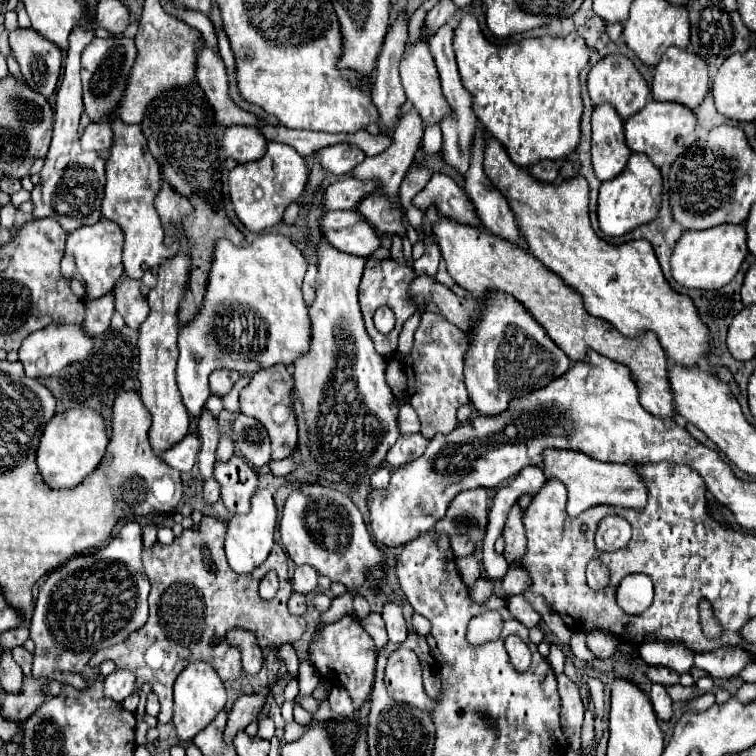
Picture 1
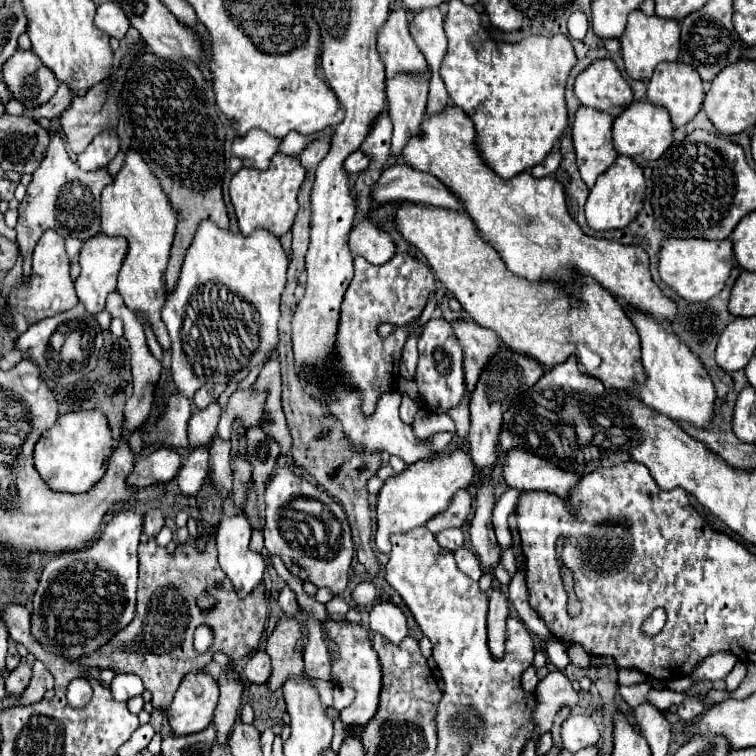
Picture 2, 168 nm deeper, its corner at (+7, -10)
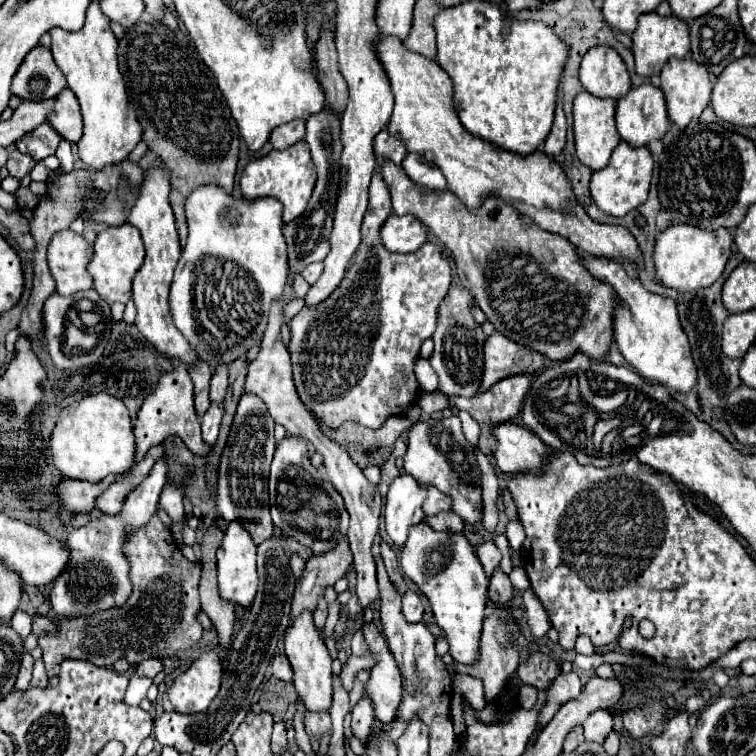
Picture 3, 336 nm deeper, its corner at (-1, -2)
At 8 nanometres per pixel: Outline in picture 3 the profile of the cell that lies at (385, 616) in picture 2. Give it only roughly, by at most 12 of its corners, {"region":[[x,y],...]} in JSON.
{"region":[[415,592],[403,596],[407,622],[423,618],[423,604]]}

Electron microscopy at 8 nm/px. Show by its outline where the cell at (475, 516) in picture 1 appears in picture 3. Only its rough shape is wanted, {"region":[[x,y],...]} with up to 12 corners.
{"region":[[433,486],[427,488],[423,512],[439,514],[451,510],[451,498]]}

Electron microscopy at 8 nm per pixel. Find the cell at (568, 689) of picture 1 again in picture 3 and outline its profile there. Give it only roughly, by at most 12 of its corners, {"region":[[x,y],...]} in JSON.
{"region":[[609,710],[585,720],[585,740],[603,744],[613,732]]}

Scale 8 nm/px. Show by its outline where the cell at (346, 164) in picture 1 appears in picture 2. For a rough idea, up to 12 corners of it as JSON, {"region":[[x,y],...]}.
{"region":[[357,150],[343,162],[347,174],[359,174],[369,164],[367,156]]}

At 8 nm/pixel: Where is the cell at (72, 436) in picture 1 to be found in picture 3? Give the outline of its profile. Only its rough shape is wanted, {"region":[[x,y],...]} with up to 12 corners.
{"region":[[105,392],[65,408],[53,464],[101,482],[135,462],[127,406]]}

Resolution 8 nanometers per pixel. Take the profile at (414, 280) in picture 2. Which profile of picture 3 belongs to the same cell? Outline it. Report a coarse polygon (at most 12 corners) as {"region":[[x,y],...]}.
{"region":[[379,174],[341,284],[291,322],[305,408],[379,430],[417,398],[451,266],[389,252]]}

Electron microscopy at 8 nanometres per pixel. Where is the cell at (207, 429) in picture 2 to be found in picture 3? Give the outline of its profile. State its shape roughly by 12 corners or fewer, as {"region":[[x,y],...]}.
{"region":[[227,366],[211,376],[211,400],[221,402],[227,390]]}

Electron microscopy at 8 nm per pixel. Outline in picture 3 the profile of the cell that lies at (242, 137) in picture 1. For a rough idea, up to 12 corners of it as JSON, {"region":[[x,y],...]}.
{"region":[[305,120],[275,128],[269,140],[285,150],[305,138]]}

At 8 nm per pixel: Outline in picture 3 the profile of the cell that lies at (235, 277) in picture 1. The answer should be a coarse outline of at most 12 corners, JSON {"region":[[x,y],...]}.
{"region":[[277,198],[185,200],[169,304],[209,368],[287,284]]}

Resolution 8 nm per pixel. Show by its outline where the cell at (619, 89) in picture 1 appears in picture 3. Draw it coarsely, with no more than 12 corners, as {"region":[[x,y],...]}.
{"region":[[611,46],[583,56],[579,80],[597,98],[631,88],[625,62]]}

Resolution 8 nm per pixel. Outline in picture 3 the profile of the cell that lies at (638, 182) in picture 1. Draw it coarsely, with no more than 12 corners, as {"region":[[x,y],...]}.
{"region":[[621,142],[591,178],[599,210],[625,216],[647,200],[653,158]]}

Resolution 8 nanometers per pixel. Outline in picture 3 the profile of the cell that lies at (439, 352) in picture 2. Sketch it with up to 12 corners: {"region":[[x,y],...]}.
{"region":[[451,284],[429,362],[439,392],[475,396],[487,336],[473,296]]}

